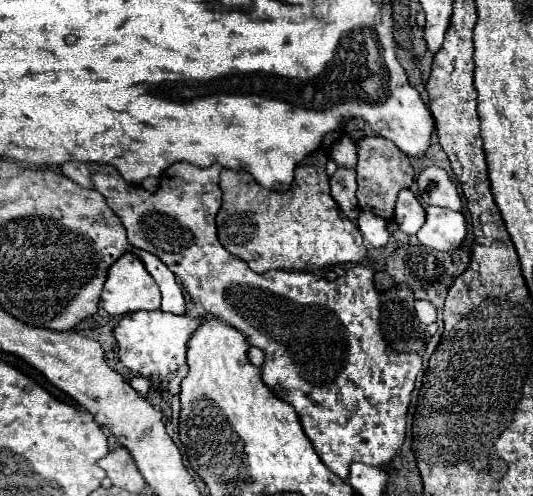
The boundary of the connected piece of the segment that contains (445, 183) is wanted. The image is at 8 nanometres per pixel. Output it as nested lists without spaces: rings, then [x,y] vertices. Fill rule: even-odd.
[[[428,166],[416,178],[418,194],[424,204],[442,206],[450,210],[462,210],[462,200],[456,188],[456,182],[440,166]]]

